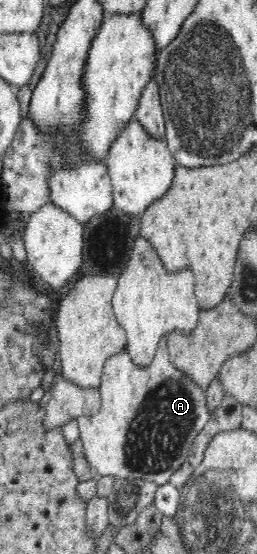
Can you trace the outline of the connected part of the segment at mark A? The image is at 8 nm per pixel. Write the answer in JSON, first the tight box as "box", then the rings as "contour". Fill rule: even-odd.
{"box":[77,338,211,486],"contour":[[[166,338],[160,340],[154,362],[151,362],[148,368],[138,368],[130,358],[126,347],[122,352],[116,352],[104,362],[100,382],[98,388],[101,396],[100,410],[94,416],[77,418],[79,439],[91,468],[100,476],[146,480],[155,482],[158,486],[168,483],[172,474],[187,460],[198,432],[211,419],[211,413],[206,408],[205,390],[172,364]]]}

